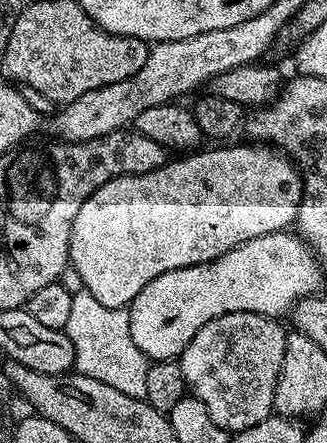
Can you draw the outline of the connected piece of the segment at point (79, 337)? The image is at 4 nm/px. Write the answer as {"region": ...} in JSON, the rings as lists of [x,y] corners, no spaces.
{"region":[[[86,290],[73,293],[71,297],[73,311],[69,313],[65,331],[73,342],[74,371],[81,376],[97,378],[97,382],[105,382],[105,386],[114,386],[117,390],[121,390],[121,394],[129,394],[129,398],[146,400],[145,374],[149,361],[144,352],[137,350],[133,334],[129,334],[127,308],[104,306]]]}

